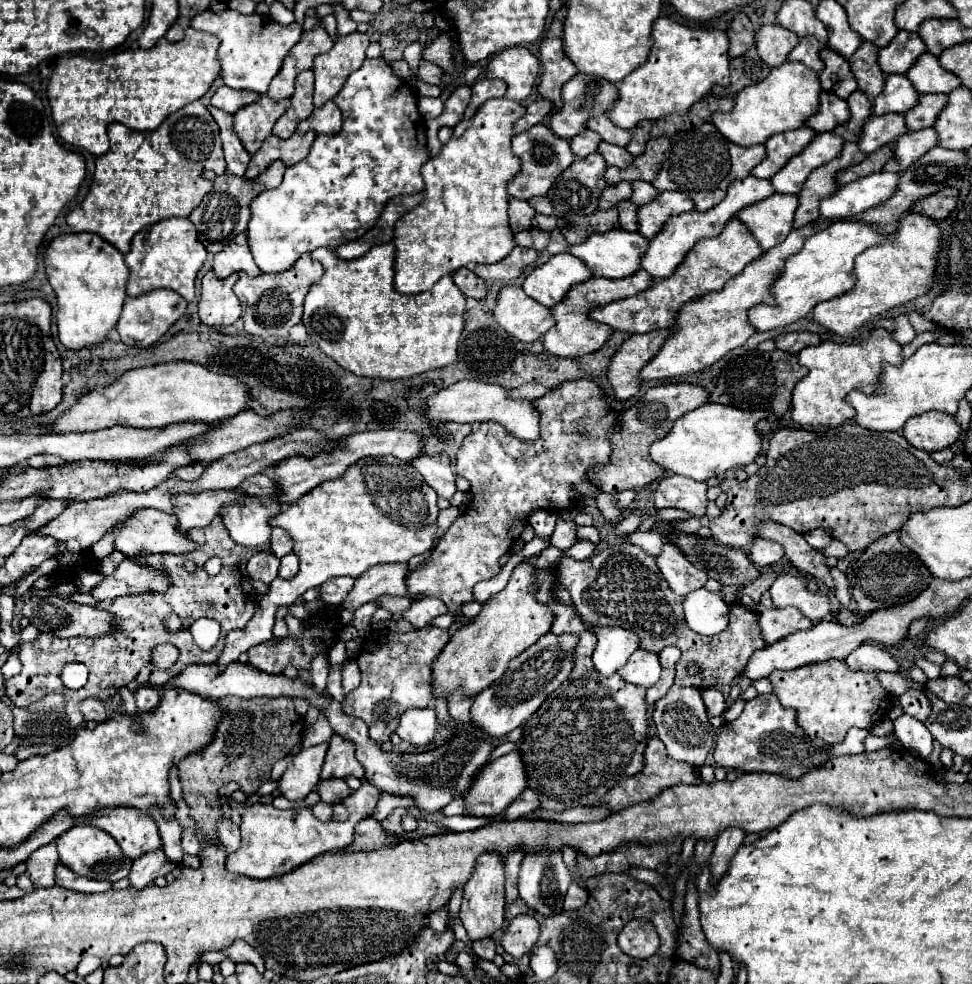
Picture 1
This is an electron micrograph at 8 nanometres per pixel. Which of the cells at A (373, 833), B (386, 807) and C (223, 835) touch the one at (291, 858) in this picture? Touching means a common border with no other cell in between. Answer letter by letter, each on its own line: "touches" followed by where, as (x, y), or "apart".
A: touches (353, 832)
B: touches (376, 804)
C: touches (239, 842)

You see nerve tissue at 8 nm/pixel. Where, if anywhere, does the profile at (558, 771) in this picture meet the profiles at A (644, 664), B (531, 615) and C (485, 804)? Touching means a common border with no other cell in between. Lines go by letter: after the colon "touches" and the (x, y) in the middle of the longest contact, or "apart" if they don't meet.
A: touches (629, 682)
B: touches (543, 602)
C: touches (524, 766)

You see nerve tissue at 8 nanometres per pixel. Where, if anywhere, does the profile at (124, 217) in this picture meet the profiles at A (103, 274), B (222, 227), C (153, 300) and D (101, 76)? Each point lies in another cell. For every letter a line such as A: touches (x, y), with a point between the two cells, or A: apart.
A: touches (101, 237)
B: touches (204, 195)
C: apart
D: touches (140, 131)

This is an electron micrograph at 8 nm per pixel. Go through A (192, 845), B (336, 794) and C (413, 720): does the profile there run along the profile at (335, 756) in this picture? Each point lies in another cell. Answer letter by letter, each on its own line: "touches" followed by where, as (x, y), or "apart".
A: apart
B: touches (332, 777)
C: apart

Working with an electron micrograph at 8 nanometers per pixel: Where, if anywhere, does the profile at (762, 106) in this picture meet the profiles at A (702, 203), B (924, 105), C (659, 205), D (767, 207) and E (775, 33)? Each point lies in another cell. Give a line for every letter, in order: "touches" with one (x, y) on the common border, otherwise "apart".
A: touches (731, 140)
B: apart
C: apart
D: apart
E: touches (779, 65)

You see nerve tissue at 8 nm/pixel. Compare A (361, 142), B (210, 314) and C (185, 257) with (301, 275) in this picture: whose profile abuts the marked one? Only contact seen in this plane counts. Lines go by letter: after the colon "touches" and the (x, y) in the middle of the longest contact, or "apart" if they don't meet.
A: touches (289, 268)
B: touches (237, 296)
C: apart

